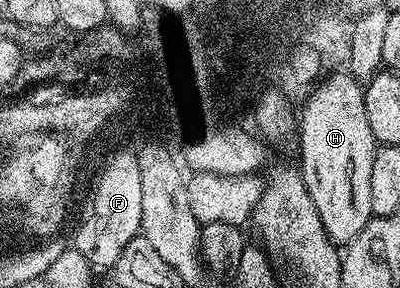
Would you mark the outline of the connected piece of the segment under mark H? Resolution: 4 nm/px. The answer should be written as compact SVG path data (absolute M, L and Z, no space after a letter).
M331 72L311 92L303 110L301 106L301 117L297 122L297 169L305 180L313 208L317 208L324 234L332 243L346 244L354 240L373 216L369 179L377 143L365 116L365 96L360 79L349 72Z

